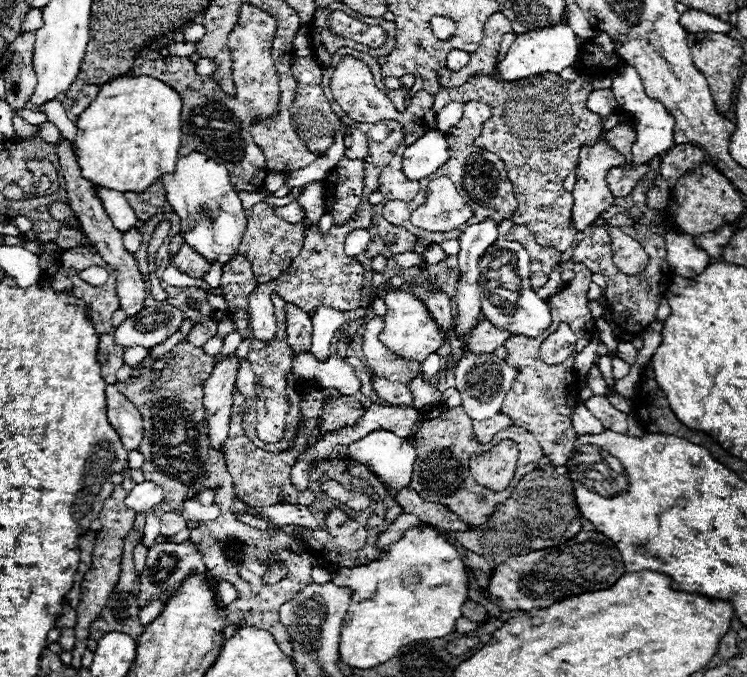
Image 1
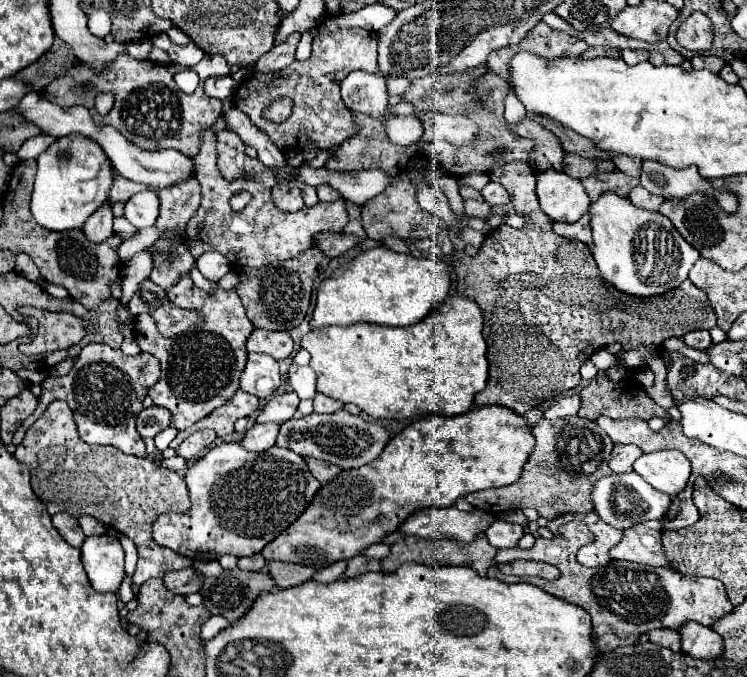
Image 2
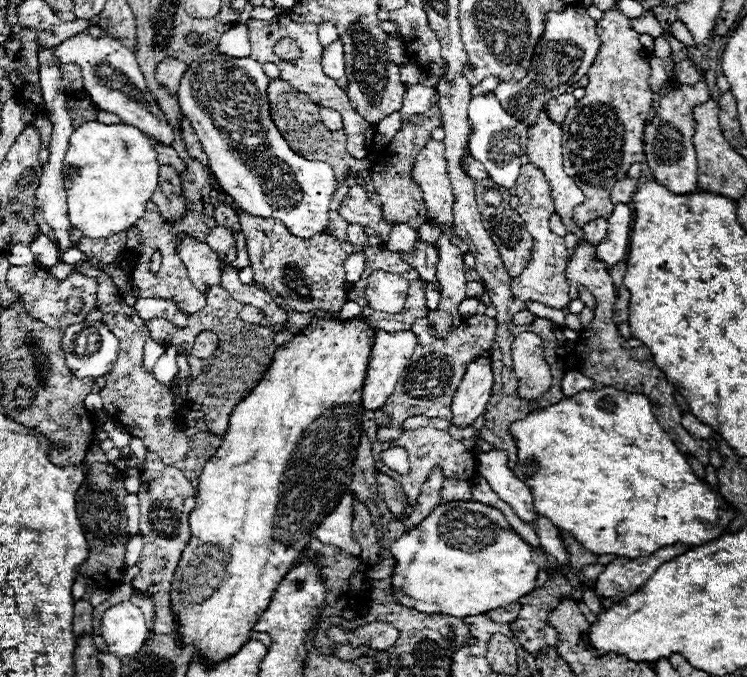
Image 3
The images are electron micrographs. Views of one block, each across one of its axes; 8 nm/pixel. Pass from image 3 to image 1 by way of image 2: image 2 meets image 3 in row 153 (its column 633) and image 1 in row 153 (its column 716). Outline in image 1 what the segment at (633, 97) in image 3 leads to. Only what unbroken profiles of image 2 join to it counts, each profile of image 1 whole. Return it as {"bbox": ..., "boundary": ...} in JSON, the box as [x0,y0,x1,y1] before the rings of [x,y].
{"bbox":[572,136,624,232],"boundary":[[[602,136],[598,140],[598,144],[594,146],[582,146],[580,148],[580,162],[576,166],[576,174],[578,174],[578,182],[576,188],[572,190],[574,196],[574,206],[572,206],[572,220],[574,220],[574,228],[578,232],[584,232],[588,226],[594,224],[594,220],[600,218],[602,212],[606,212],[608,206],[614,204],[614,196],[606,184],[606,172],[610,168],[622,166],[624,156],[618,154],[614,148],[610,148],[608,144],[604,144]]]}

